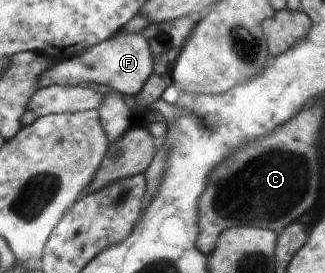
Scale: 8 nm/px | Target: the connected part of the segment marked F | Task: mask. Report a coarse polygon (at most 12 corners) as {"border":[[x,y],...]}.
{"border":[[120,33],[39,75],[40,87],[106,84],[137,96],[154,60],[141,33]]}

